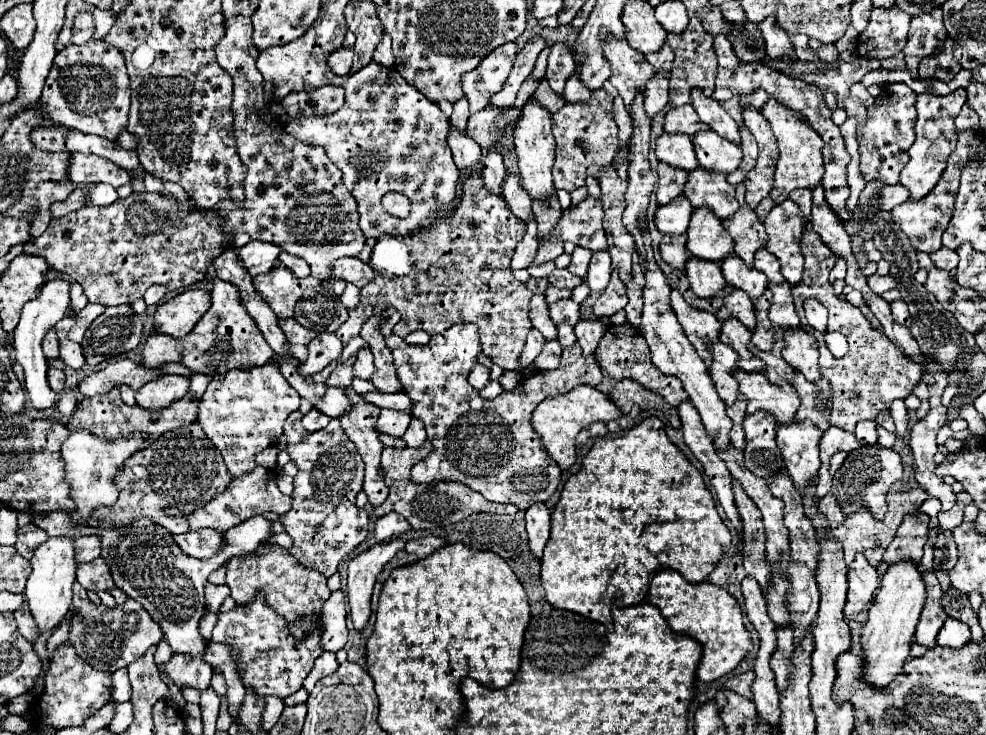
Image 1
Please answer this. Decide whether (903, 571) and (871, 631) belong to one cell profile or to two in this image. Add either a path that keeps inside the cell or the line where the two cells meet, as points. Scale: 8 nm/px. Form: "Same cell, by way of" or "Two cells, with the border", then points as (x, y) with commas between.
Same cell, by way of (891, 601)

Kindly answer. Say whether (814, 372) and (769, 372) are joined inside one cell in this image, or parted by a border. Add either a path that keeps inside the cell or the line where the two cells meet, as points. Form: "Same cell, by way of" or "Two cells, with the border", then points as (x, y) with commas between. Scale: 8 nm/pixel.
Two cells, with the border (784, 339), (785, 348), (781, 351), (782, 358), (784, 358), (784, 360), (786, 360), (788, 364), (791, 364), (792, 368), (796, 372)

